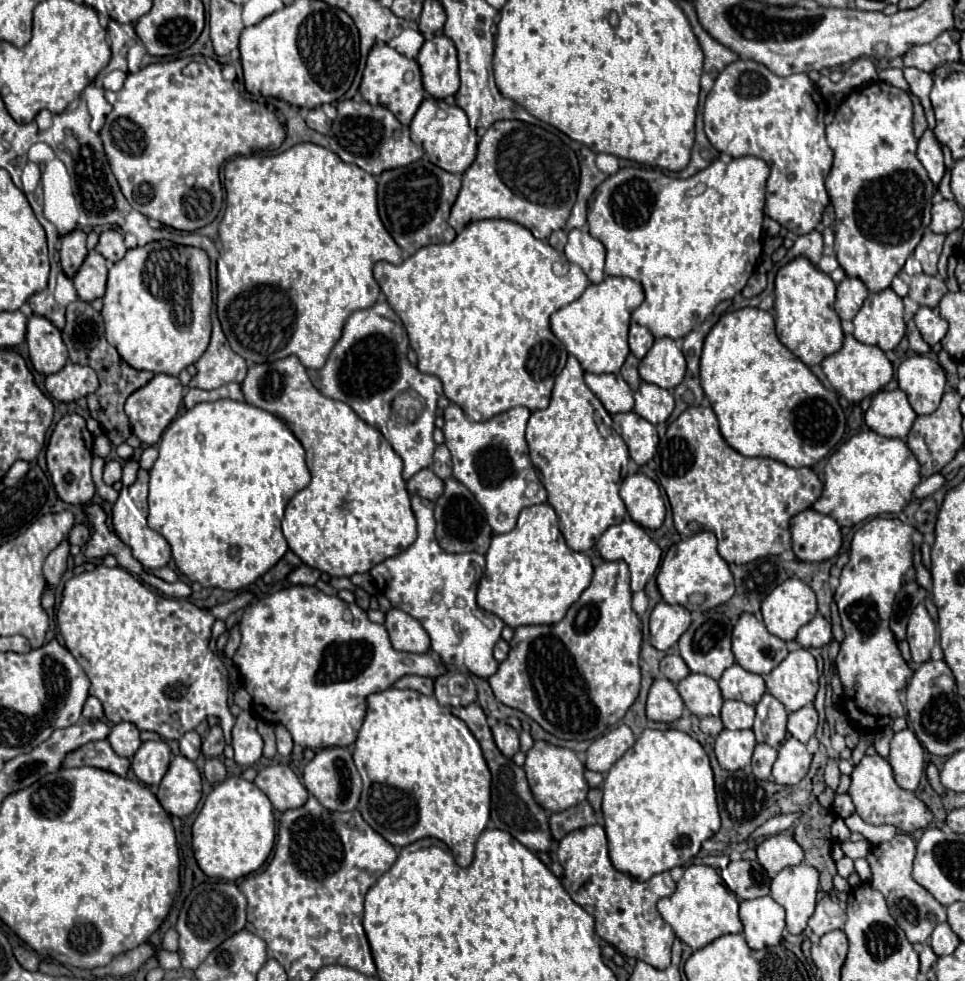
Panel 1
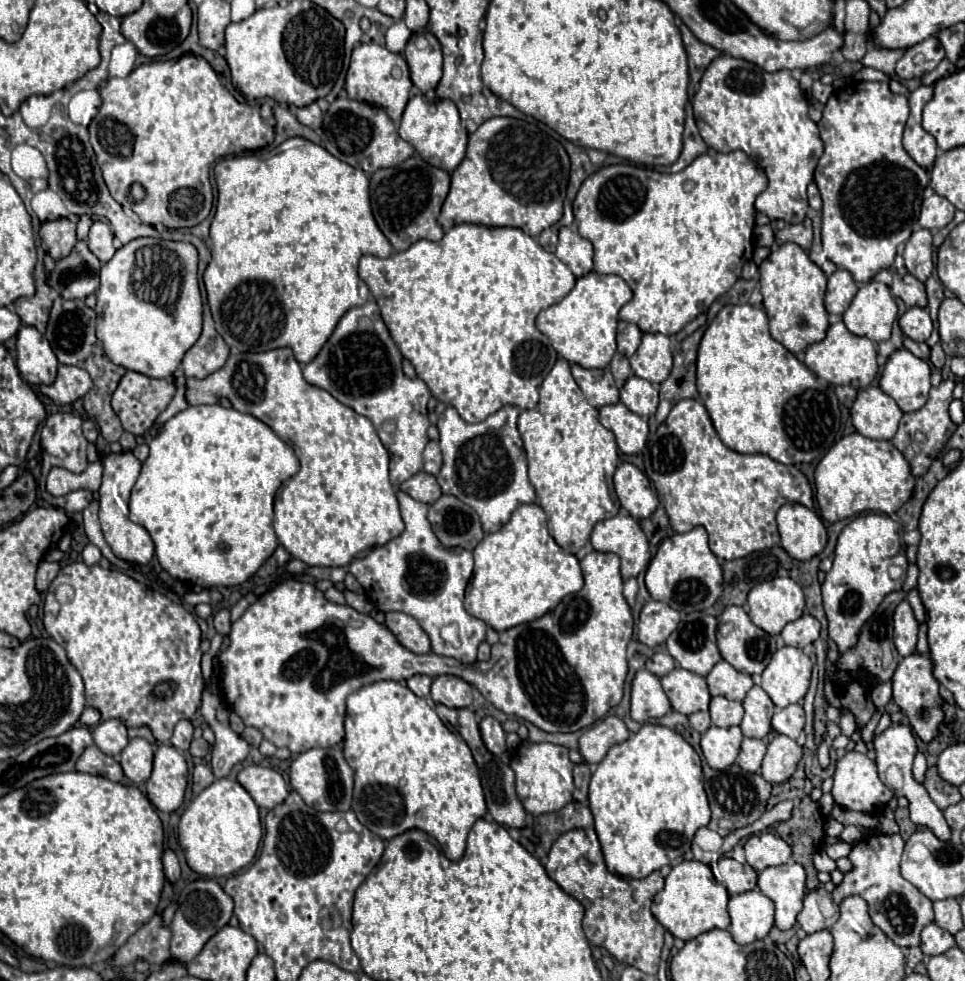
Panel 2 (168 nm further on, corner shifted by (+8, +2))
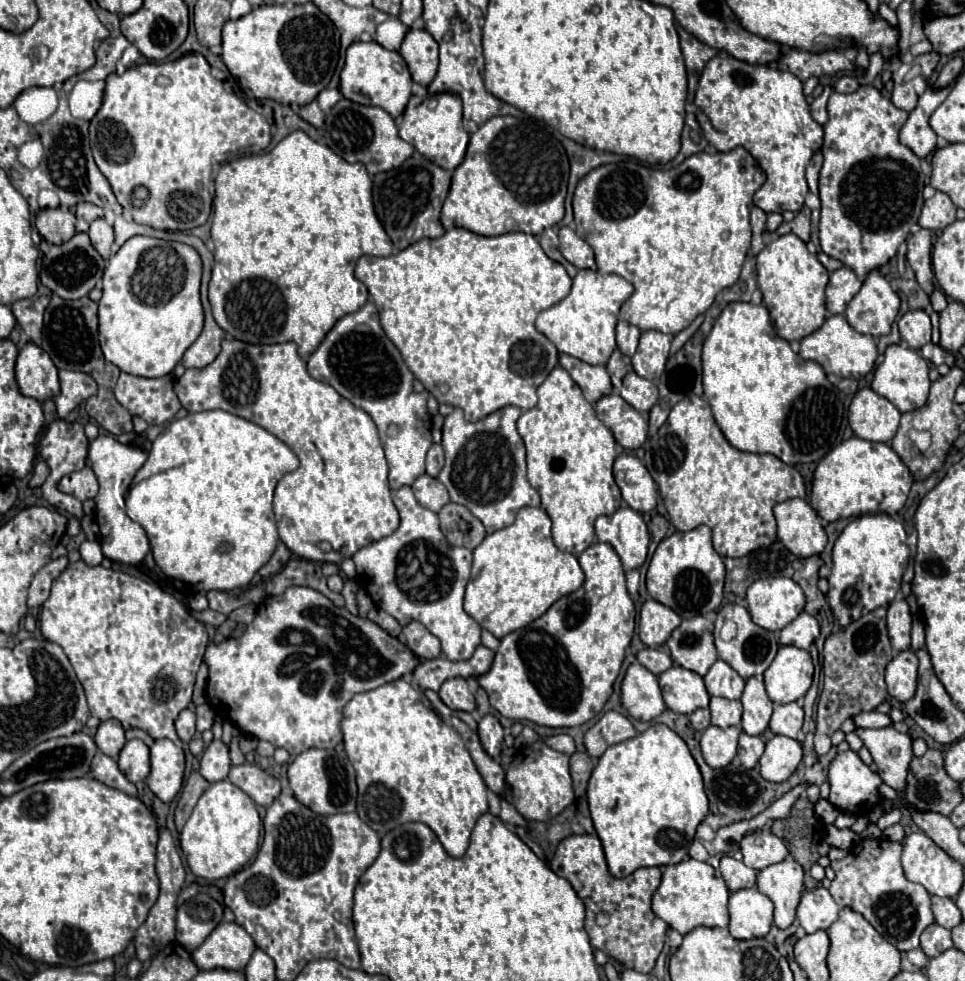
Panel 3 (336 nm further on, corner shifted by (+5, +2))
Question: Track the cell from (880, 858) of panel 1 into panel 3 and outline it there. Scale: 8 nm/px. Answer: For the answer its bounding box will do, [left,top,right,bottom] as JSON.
[830,837,934,951]

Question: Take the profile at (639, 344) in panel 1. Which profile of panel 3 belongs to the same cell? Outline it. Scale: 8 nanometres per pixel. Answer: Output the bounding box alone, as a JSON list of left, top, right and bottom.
[616,319,640,355]

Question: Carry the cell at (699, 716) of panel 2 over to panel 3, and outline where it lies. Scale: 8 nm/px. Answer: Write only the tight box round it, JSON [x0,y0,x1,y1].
[690,709,710,731]

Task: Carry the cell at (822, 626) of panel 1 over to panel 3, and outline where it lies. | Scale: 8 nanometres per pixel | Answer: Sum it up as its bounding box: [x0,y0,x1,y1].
[780,613,820,651]

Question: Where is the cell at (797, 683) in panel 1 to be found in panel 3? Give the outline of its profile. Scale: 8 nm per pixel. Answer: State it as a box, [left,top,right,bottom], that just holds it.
[764,647,814,703]

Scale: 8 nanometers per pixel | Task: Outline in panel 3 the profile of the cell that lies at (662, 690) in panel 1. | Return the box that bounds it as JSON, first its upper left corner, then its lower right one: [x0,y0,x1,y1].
[622,663,666,721]

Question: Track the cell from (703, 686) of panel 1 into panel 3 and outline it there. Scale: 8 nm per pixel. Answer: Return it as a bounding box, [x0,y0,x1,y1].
[658,665,710,715]

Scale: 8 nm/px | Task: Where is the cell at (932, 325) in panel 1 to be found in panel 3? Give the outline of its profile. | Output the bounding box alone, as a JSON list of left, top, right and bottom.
[900,311,932,349]

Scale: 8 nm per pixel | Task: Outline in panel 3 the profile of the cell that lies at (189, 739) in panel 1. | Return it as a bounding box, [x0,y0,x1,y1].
[176,709,196,743]

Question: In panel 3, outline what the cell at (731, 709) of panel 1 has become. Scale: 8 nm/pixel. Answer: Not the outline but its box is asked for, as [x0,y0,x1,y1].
[710,697,742,727]

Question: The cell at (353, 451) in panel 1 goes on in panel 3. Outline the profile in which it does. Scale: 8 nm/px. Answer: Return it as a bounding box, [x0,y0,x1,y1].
[174,339,400,565]

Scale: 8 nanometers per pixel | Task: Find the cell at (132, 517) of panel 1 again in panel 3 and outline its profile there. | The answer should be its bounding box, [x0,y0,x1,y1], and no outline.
[88,435,150,565]

